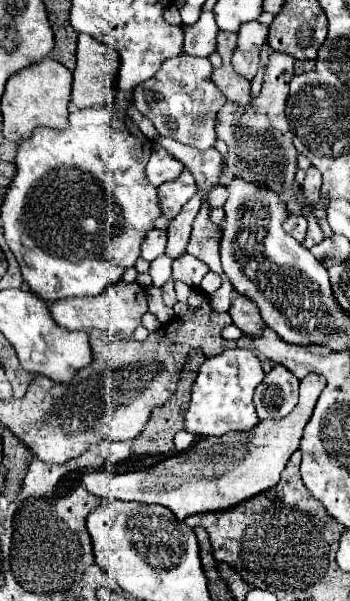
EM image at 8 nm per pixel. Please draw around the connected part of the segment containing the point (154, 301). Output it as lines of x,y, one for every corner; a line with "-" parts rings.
150,286
145,289
148,303
148,310
153,313
161,324
168,323
174,317
174,310
172,307
166,307
162,302
161,288

